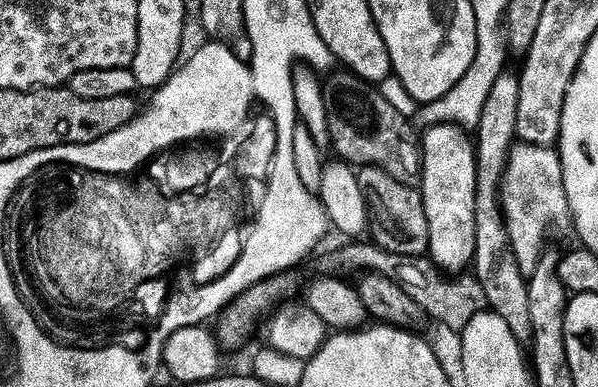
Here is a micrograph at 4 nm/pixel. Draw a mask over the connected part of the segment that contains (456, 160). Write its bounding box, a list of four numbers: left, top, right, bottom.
[421,124,477,274]

